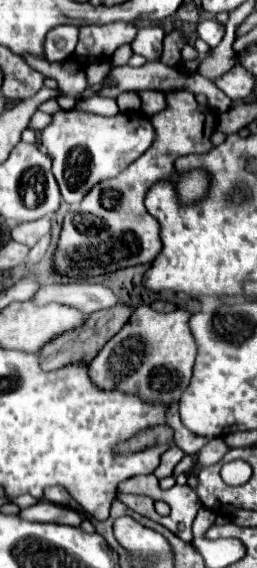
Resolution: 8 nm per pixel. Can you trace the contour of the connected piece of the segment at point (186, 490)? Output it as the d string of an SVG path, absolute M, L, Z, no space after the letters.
M178 484L164 492L164 500L172 508L172 532L180 540L192 542L192 522L202 502L198 500L198 496L192 492L190 486L178 486Z

